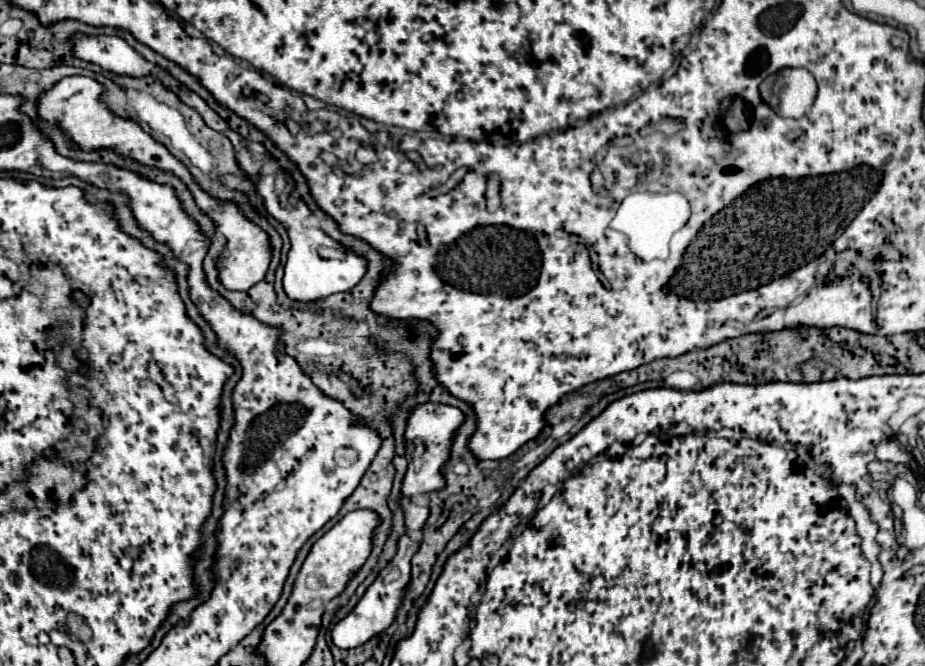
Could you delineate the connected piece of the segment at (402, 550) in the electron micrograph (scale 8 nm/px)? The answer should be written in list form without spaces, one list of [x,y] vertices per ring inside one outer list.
[[[400,540],[398,542],[398,552],[394,556],[394,560],[380,572],[380,576],[376,578],[376,582],[366,590],[366,594],[360,598],[360,602],[356,604],[356,608],[344,618],[340,620],[334,630],[332,630],[332,642],[338,646],[338,648],[356,648],[356,646],[362,646],[366,644],[370,638],[378,636],[380,632],[384,632],[394,620],[396,620],[396,612],[398,608],[402,606],[402,600],[404,600],[404,594],[406,594],[406,588],[410,584],[410,572],[412,572],[412,566],[410,566],[410,556],[408,554],[416,554],[420,548],[420,540]]]

